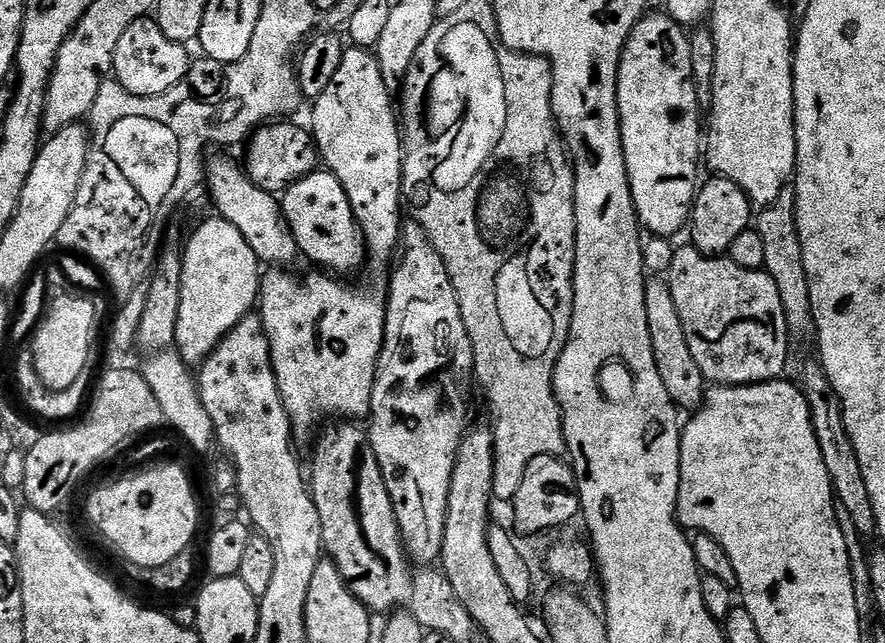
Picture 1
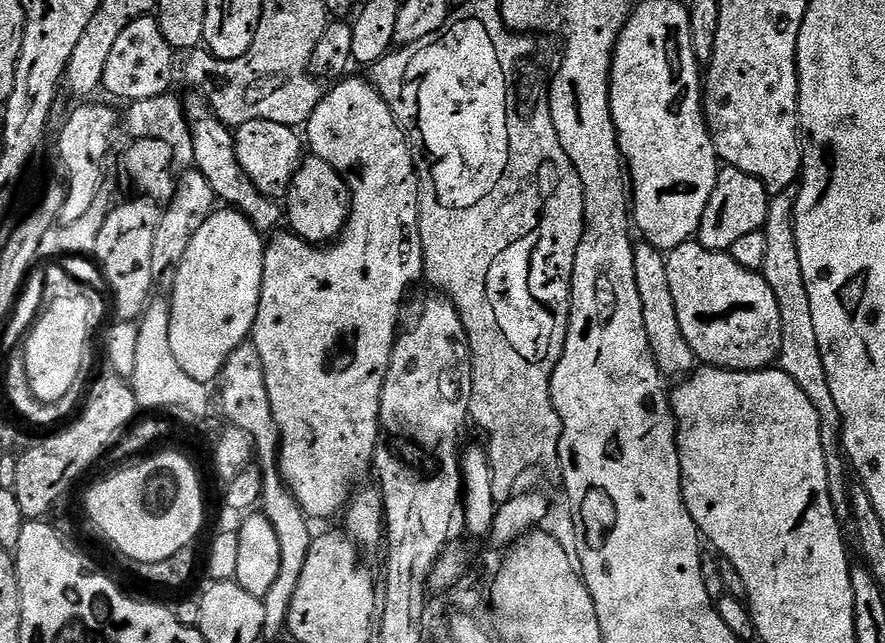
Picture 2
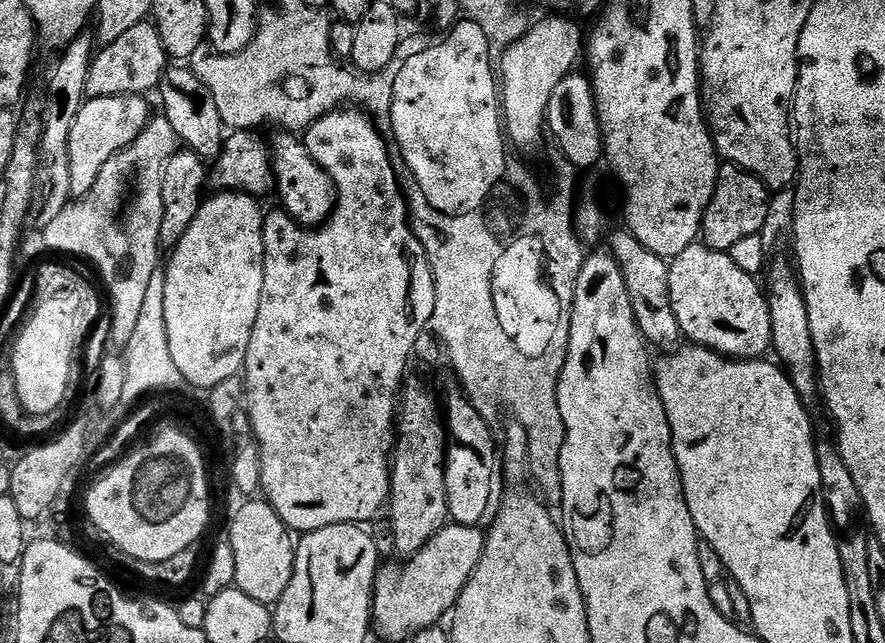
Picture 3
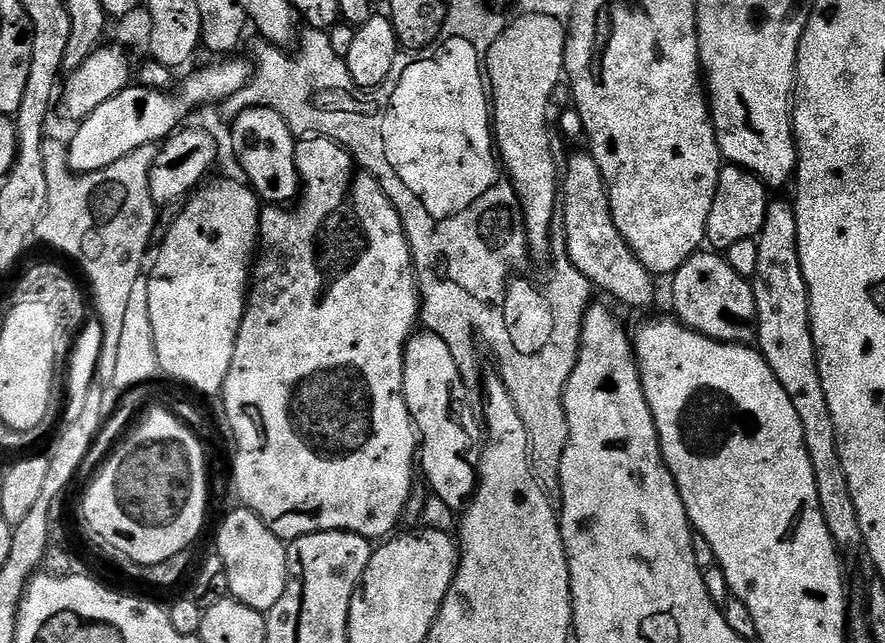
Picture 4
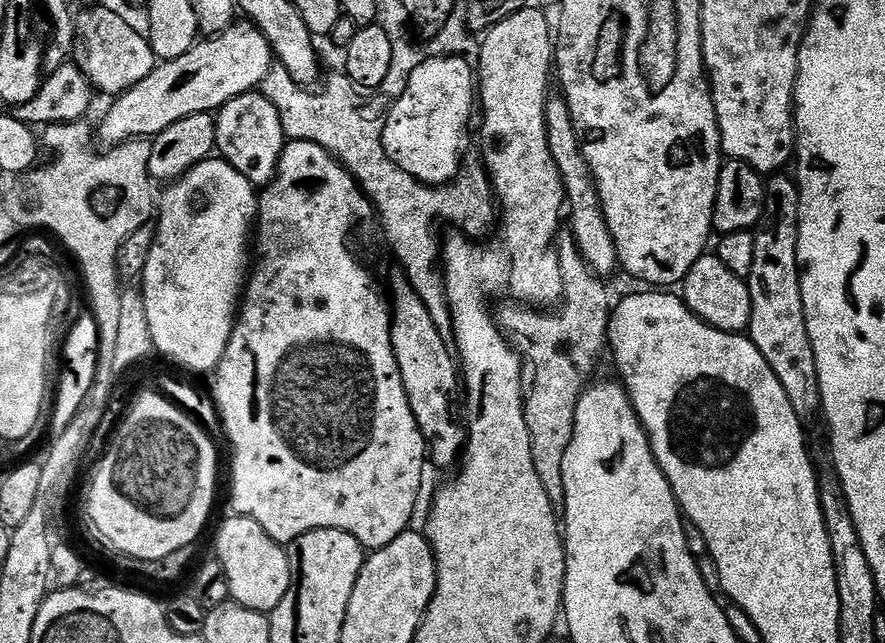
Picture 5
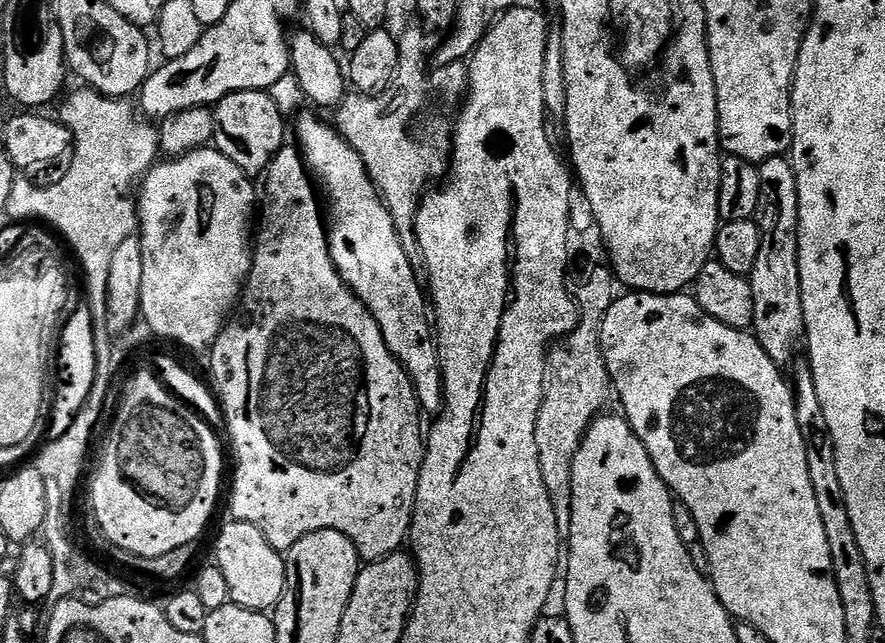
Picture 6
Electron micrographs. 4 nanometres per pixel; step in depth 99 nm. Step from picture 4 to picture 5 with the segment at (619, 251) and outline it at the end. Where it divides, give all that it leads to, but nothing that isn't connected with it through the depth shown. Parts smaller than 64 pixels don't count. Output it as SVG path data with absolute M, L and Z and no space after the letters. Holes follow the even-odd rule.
M549 95L544 107L544 125L546 126L546 142L550 146L550 154L554 158L554 166L558 166L558 174L562 178L564 199L566 201L566 224L572 227L571 243L580 251L580 256L588 267L601 278L608 278L612 271L617 271L616 247L610 234L610 226L606 226L606 218L602 210L600 195L594 182L594 174L590 170L590 162L582 154L582 146L578 138L578 130L574 126L574 118L570 114L570 106L563 95Z

